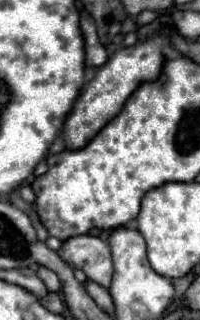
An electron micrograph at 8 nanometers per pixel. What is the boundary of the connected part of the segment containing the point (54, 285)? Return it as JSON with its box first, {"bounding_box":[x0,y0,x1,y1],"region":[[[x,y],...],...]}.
{"bounding_box":[37,267,61,291],"region":[[[39,267],[39,269],[37,269],[37,275],[41,277],[41,281],[45,281],[45,285],[47,285],[49,291],[59,291],[59,289],[61,289],[59,277],[57,277],[53,271],[49,271],[47,267]]]}

